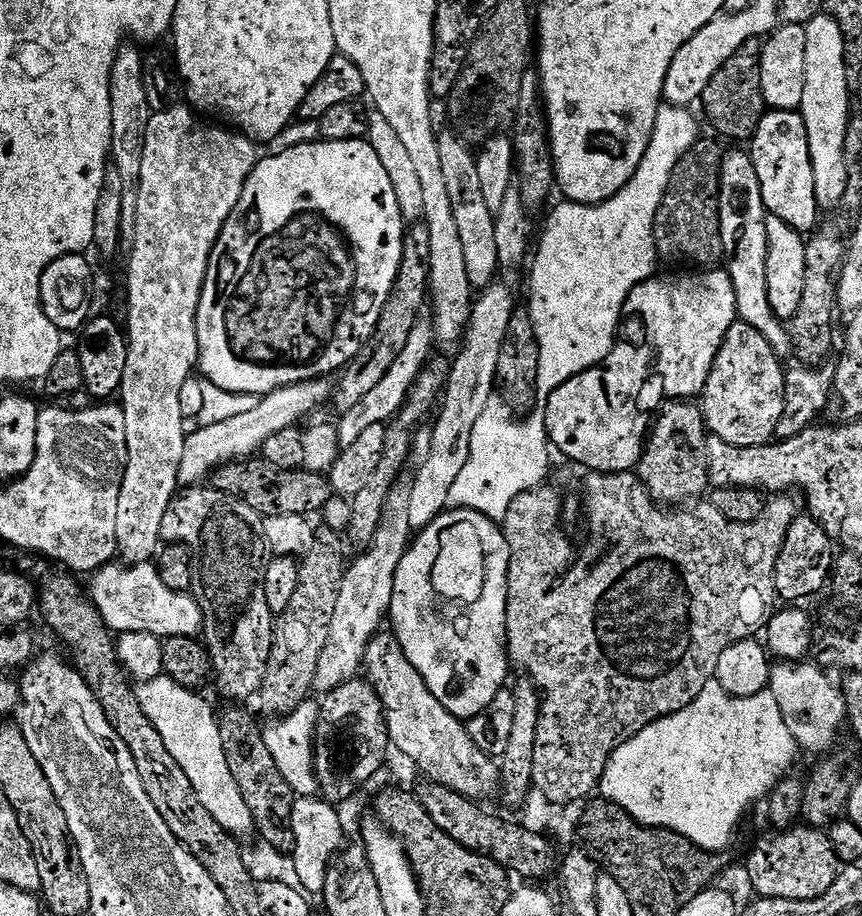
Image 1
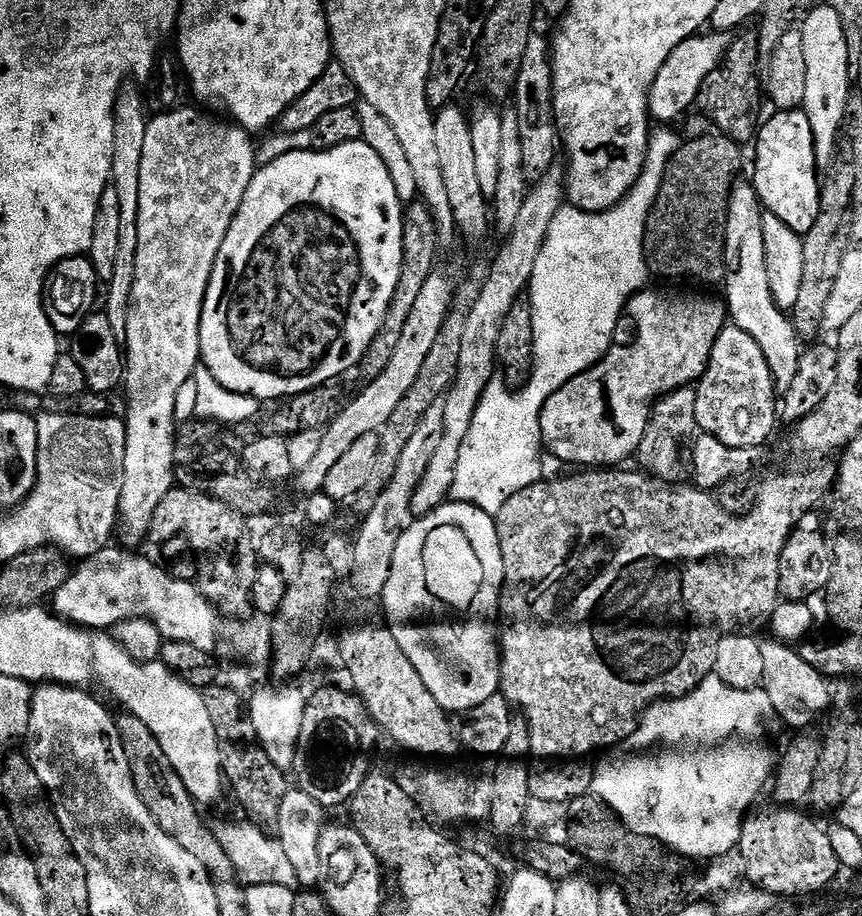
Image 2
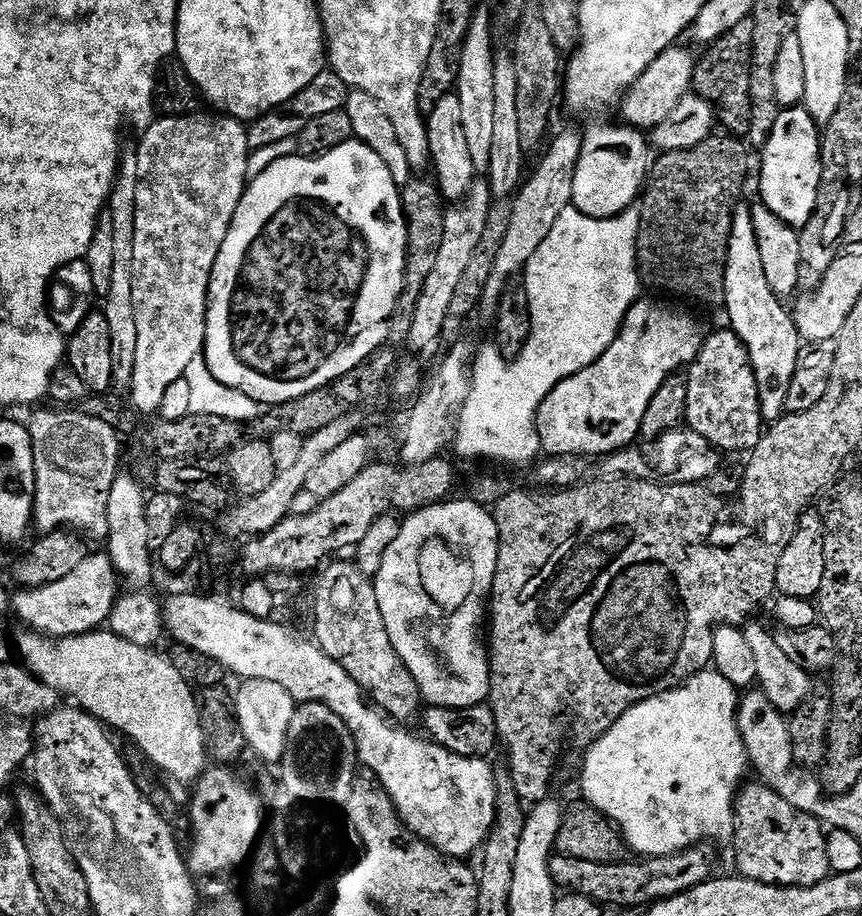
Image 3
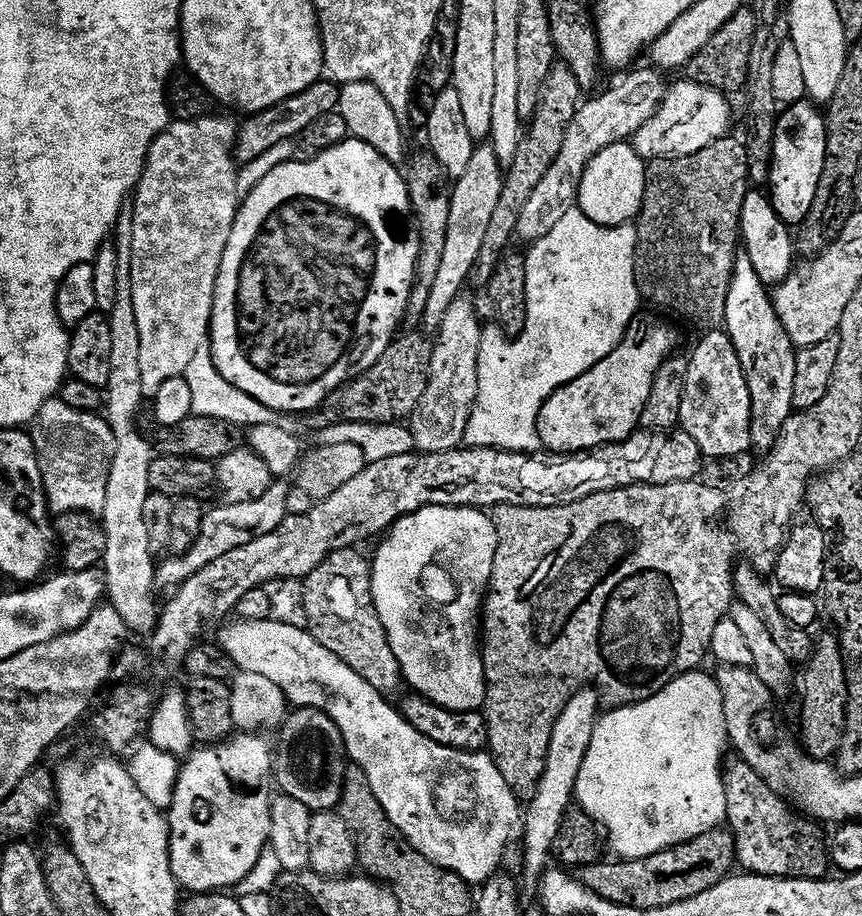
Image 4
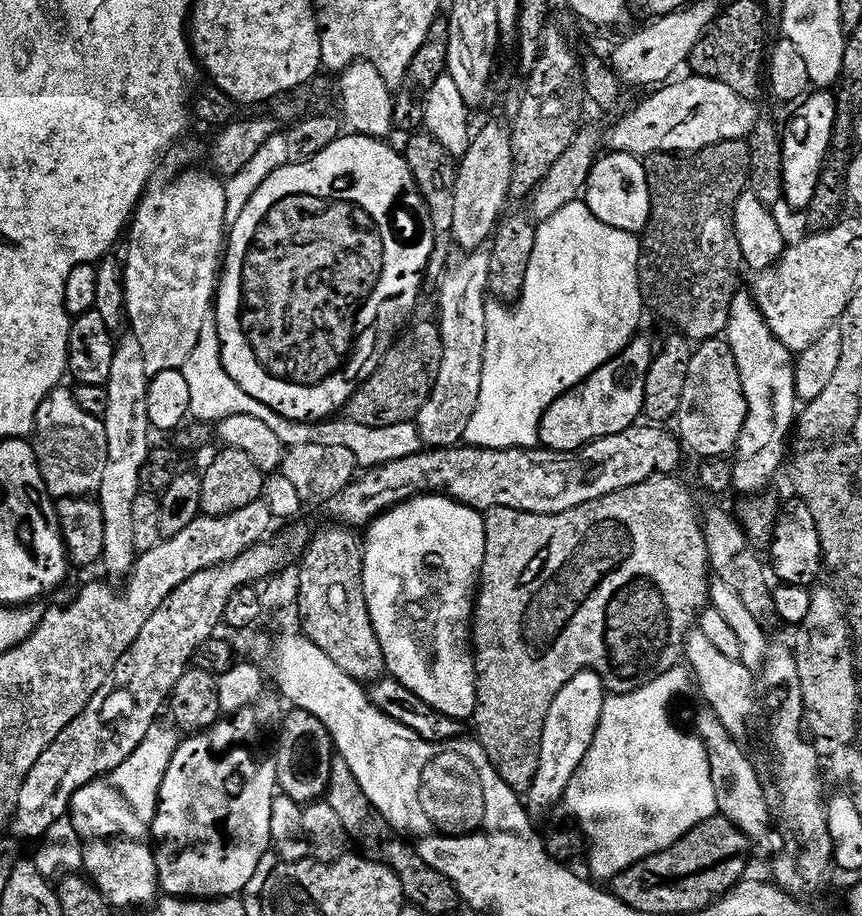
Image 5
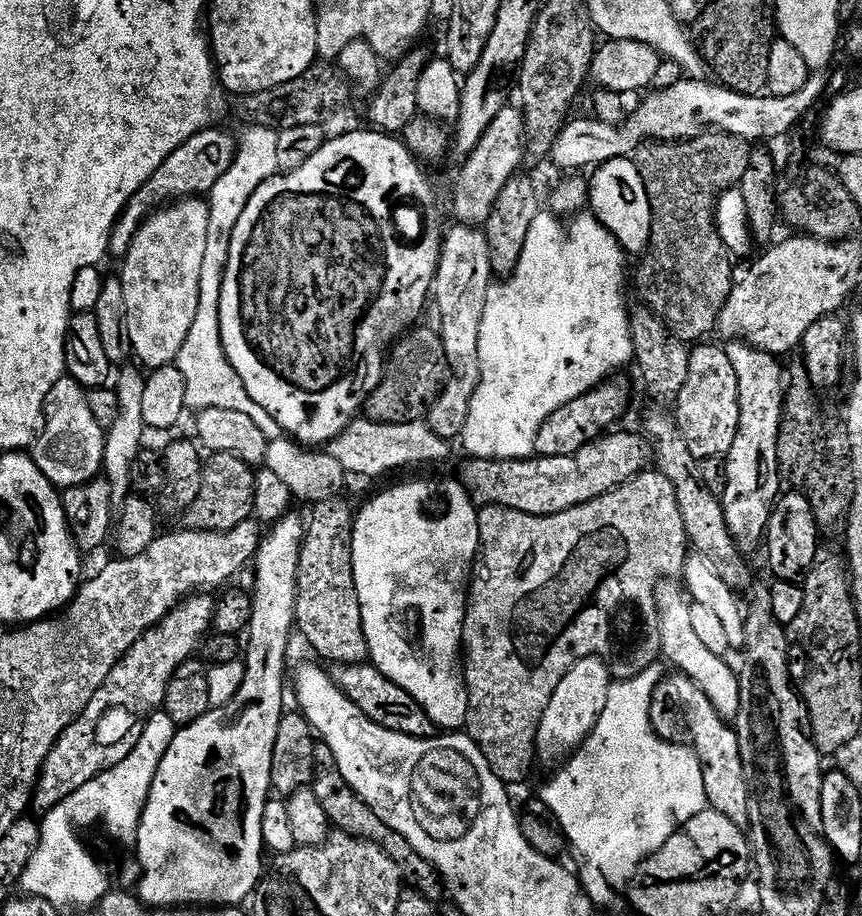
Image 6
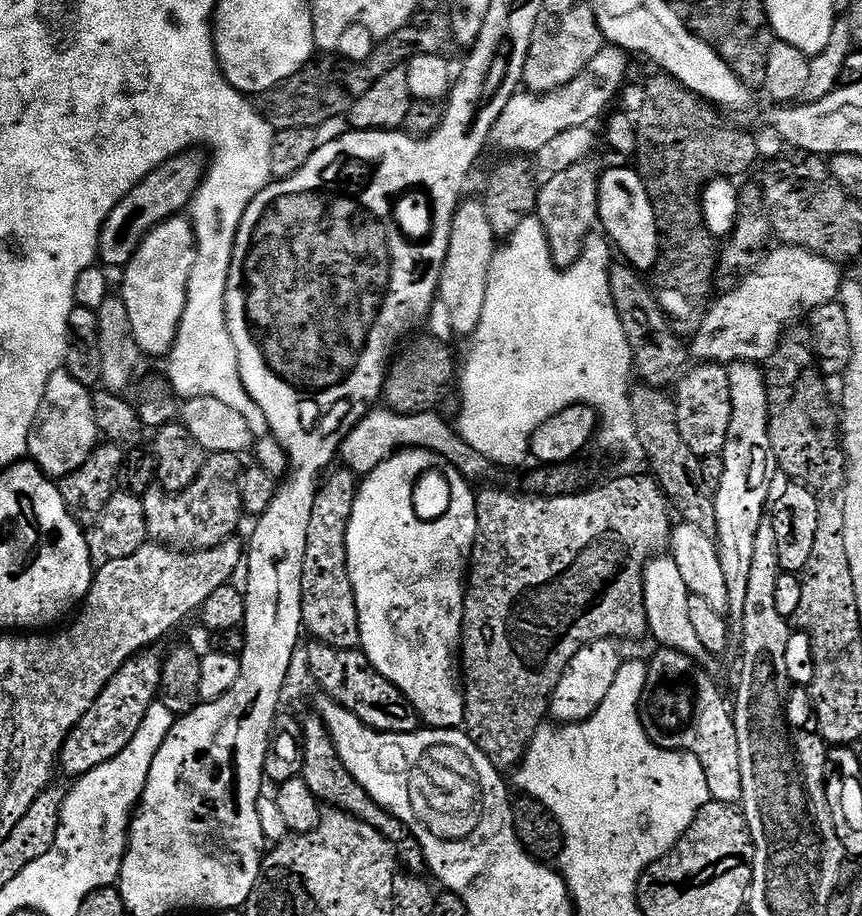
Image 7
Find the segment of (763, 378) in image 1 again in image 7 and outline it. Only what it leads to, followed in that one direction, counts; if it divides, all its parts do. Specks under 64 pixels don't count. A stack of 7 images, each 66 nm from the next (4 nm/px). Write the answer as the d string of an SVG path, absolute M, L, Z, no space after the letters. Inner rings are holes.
M707 362L697 363L695 367L693 372L691 369L679 381L675 389L677 392L674 392L678 414L678 434L682 434L686 446L690 446L690 450L694 450L696 456L701 458L720 456L726 446L726 438L730 434L730 418L732 417L728 368L723 364Z

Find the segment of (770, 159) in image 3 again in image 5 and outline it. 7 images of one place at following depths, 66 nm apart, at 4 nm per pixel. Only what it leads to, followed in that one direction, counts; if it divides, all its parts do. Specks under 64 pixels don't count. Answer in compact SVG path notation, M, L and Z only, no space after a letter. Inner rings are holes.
M816 90L801 100L804 101L801 102L796 116L789 118L788 125L783 125L780 141L783 154L782 198L785 205L788 204L800 212L805 211L813 200L814 190L817 189L820 174L824 170L822 162L828 154L828 147L832 144L832 128L837 127L836 97L831 91Z

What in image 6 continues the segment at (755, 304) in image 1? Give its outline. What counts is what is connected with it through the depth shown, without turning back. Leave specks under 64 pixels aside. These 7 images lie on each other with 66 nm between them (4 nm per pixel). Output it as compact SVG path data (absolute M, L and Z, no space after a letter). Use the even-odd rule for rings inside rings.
M732 342L726 351L730 362L734 362L734 374L738 374L738 398L740 399L740 417L738 434L734 434L734 446L730 446L726 457L726 486L722 493L722 503L726 514L726 526L735 538L740 551L751 554L756 547L761 547L766 536L768 519L772 517L772 507L781 495L780 479L782 473L778 462L778 434L784 417L784 390L786 376L780 372L781 361L770 352L763 352L747 342Z

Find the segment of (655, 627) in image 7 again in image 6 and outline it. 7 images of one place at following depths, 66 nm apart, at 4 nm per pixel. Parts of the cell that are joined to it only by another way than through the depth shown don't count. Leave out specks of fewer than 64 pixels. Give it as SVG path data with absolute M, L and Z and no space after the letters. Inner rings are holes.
M665 578L656 585L654 593L654 608L658 613L660 630L660 651L663 659L673 664L673 669L691 677L703 689L714 708L725 720L735 721L736 711L740 709L740 678L737 669L731 668L725 657L713 654L707 646L698 639L690 618L692 604L690 597L681 581L676 578ZM660 611L660 616L659 612Z

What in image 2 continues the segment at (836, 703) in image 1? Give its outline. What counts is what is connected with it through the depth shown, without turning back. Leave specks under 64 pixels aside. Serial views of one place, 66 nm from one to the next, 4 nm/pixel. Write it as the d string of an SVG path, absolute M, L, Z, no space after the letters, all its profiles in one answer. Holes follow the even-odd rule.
M775 638L765 639L761 643L762 663L764 666L763 689L770 694L773 713L781 716L792 730L808 730L819 718L820 712L828 712L831 705L829 681L814 666L806 666L802 662L799 651L795 647L782 644Z

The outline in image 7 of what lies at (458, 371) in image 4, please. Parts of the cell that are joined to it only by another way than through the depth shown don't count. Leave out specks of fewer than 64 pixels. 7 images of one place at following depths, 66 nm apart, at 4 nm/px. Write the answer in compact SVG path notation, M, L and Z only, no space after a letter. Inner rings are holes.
M465 199L454 214L450 246L446 250L446 262L440 279L439 303L448 311L448 324L464 338L471 337L486 306L486 286L490 278L490 262L498 247L498 238L486 218L483 203L479 199Z

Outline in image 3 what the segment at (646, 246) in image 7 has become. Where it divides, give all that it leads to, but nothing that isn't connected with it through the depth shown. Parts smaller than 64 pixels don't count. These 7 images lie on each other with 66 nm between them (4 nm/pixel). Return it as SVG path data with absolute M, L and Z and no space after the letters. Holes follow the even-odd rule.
M619 123L596 124L582 136L571 207L585 212L590 218L605 220L633 207L650 175L650 144L645 133L627 123Z

